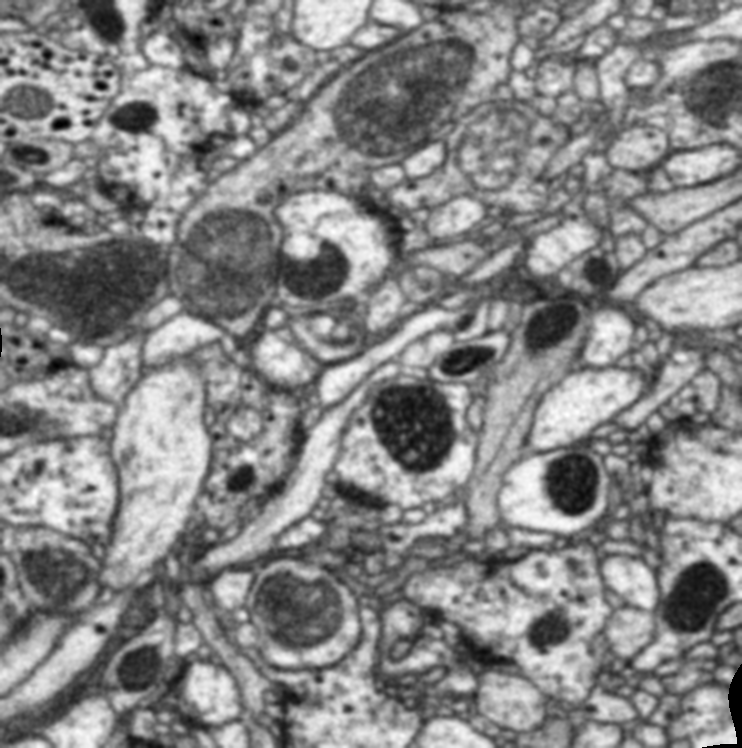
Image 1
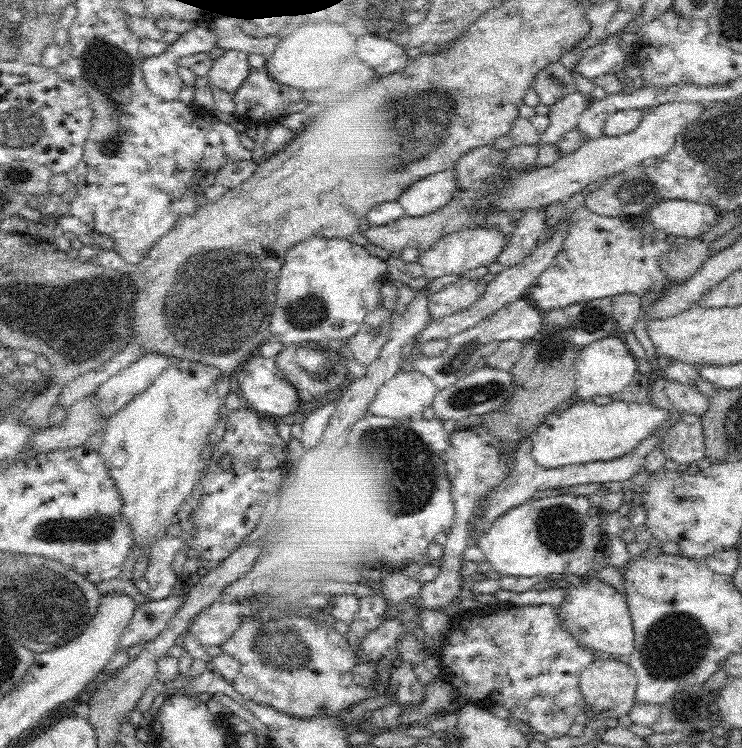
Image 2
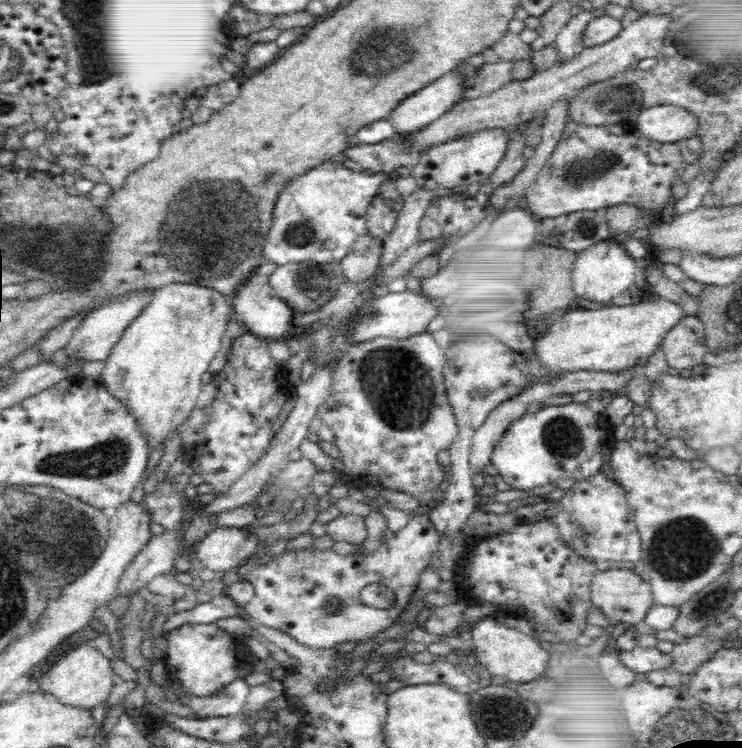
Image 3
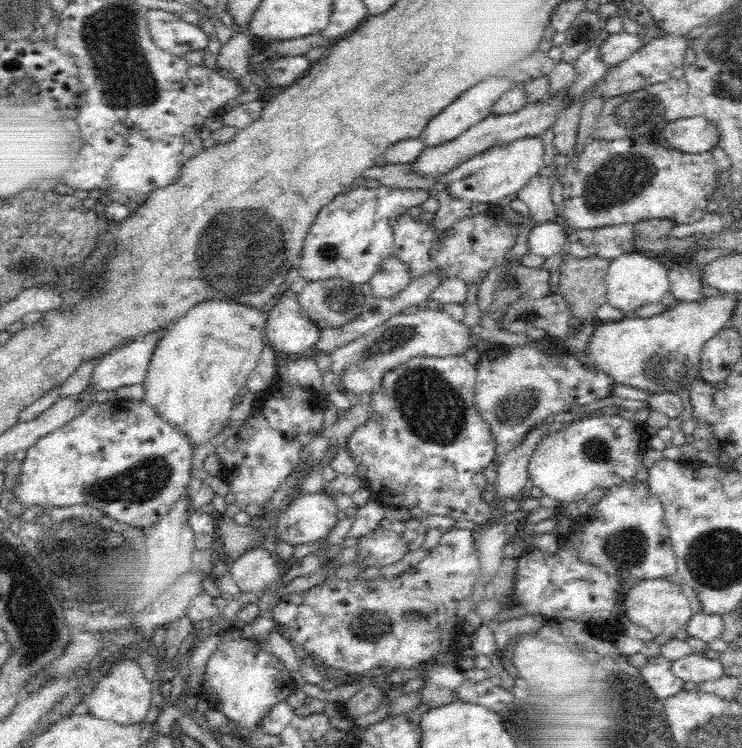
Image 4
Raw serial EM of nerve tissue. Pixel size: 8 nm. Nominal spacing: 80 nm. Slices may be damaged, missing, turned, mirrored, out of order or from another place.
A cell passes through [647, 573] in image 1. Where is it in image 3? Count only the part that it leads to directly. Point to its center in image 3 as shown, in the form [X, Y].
[594, 519]

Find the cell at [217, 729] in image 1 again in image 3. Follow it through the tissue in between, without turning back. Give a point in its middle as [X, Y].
[228, 702]

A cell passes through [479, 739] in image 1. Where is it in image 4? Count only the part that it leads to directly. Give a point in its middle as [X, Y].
[466, 744]

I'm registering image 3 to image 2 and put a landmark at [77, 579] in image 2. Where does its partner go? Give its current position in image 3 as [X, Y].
[84, 510]

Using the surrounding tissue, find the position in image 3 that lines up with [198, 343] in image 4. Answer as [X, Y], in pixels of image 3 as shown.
[166, 321]

